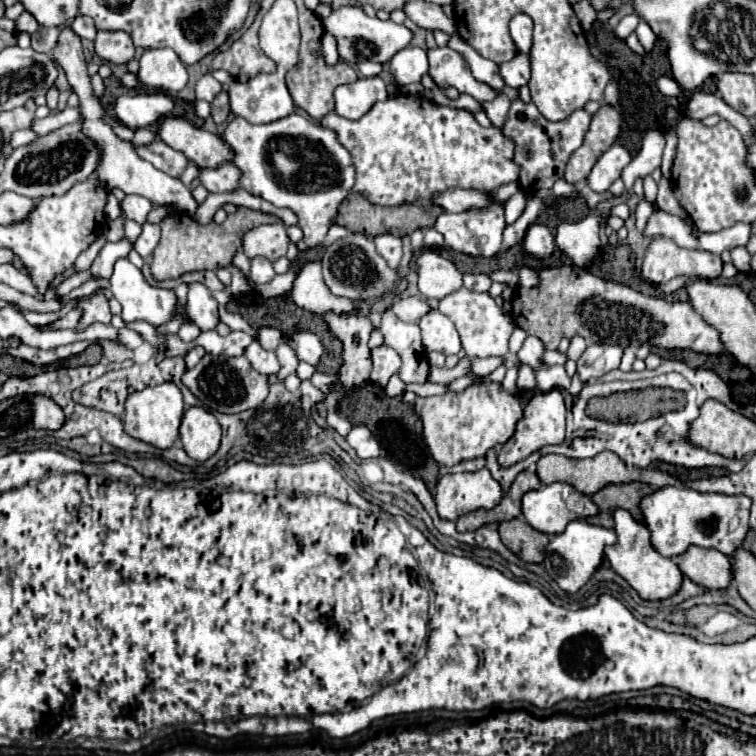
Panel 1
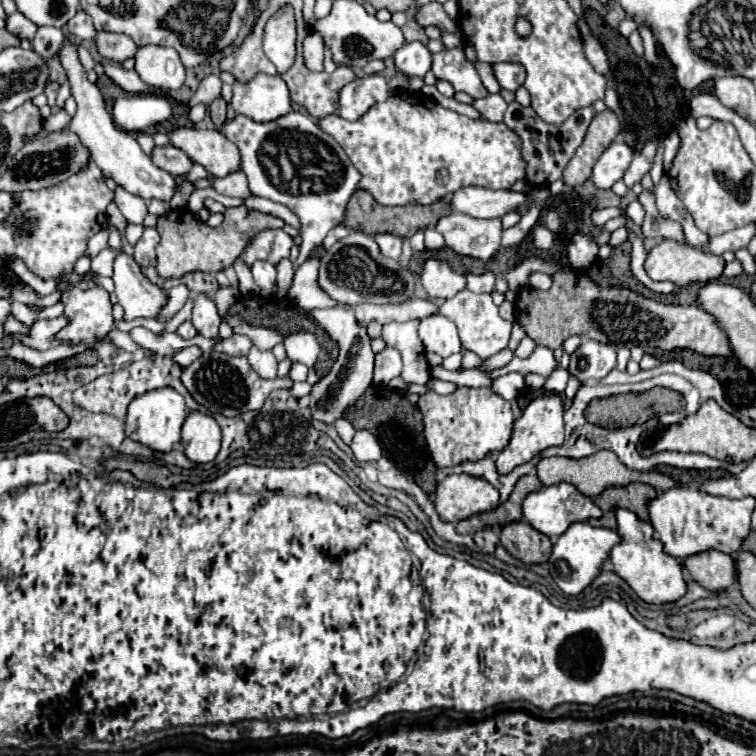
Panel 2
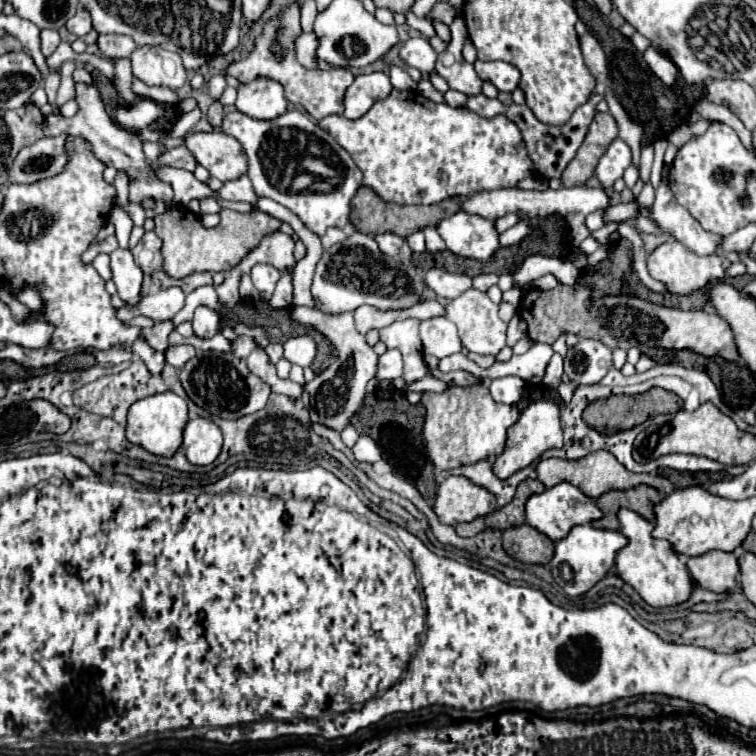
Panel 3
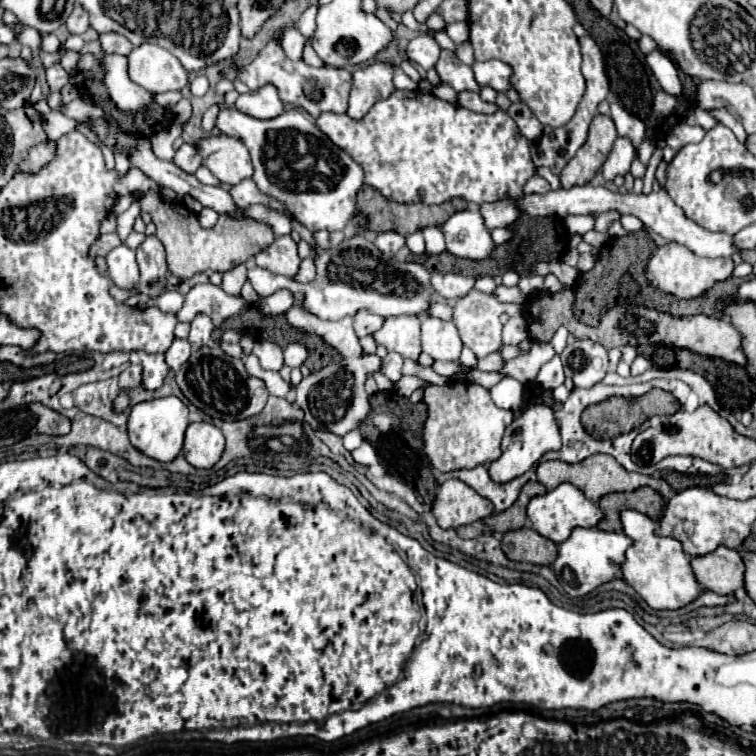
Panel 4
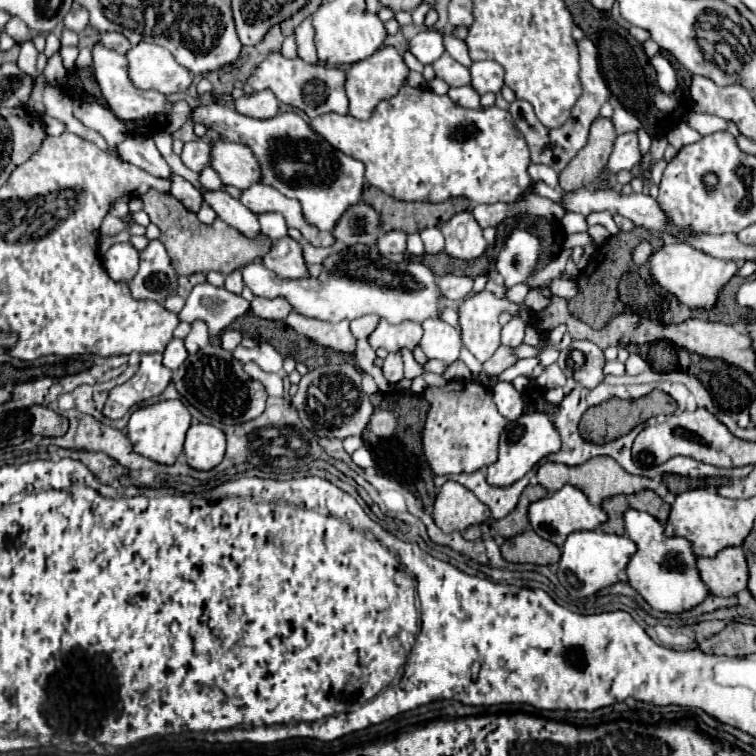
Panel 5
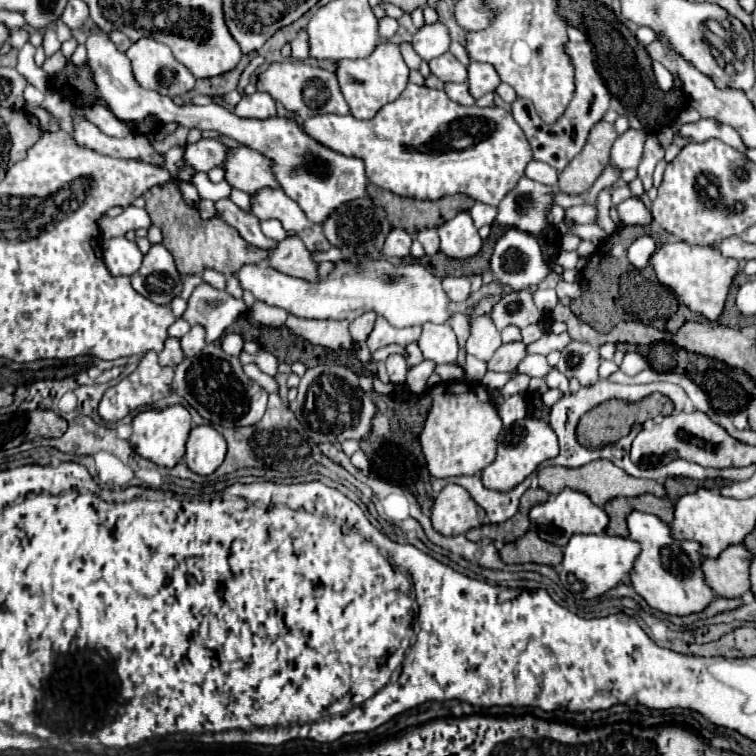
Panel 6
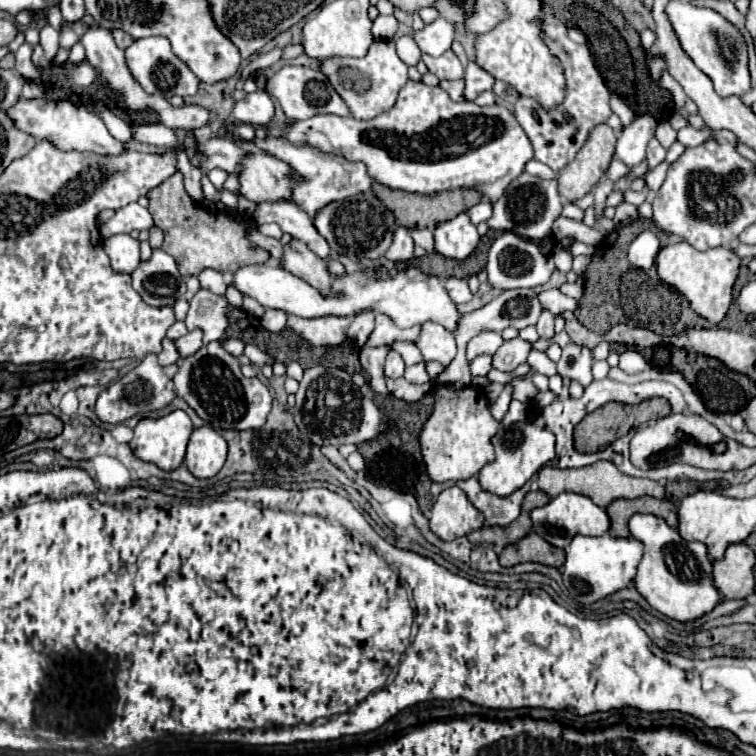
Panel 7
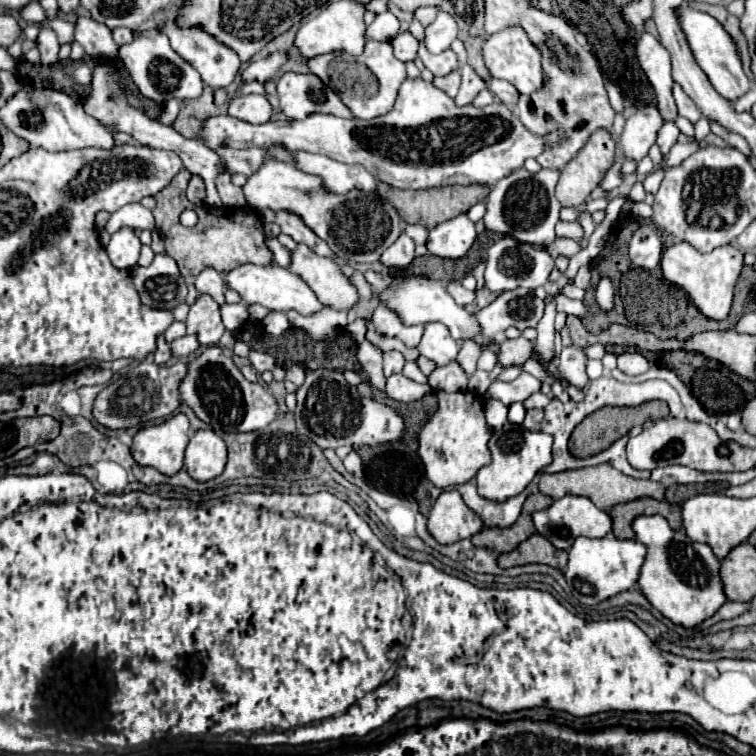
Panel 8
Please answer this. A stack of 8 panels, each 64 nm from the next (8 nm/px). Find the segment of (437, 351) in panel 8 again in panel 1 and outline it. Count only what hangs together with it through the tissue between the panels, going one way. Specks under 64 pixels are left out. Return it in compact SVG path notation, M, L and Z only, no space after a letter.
M430 310L420 318L420 330L422 330L422 344L426 352L438 350L442 354L458 354L462 350L458 332L448 316L440 314L438 310Z

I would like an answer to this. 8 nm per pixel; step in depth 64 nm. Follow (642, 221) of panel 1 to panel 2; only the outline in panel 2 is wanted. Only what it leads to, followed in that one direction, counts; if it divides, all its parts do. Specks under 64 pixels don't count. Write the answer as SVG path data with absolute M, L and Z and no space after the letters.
M634 200L634 202L626 208L626 216L630 216L638 226L642 226L642 220L644 220L644 206L642 206L638 200Z

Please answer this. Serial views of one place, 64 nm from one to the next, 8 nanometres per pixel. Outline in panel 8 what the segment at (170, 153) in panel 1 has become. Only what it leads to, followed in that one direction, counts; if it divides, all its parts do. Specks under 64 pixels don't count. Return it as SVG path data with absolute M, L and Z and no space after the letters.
M222 146L214 150L218 154L218 158L222 160L222 168L228 172L240 172L244 176L250 176L258 170L258 166L264 162L266 152L258 150L258 148L246 148L246 150L238 150L238 148L230 148L230 146Z

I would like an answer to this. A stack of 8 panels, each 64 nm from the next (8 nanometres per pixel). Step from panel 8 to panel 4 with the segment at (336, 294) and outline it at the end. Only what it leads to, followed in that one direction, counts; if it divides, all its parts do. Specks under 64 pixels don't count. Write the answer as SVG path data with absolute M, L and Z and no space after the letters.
M290 236L274 238L274 242L268 248L254 256L254 264L262 268L272 268L272 272L292 278L300 266L296 242Z

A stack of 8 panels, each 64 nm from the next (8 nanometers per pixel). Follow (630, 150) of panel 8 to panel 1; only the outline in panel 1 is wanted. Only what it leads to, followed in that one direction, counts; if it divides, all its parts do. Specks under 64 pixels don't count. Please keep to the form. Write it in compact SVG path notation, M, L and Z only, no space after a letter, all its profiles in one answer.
M614 144L612 148L608 148L598 162L594 164L592 172L586 178L586 184L594 190L594 192L606 192L610 188L610 184L620 178L622 168L630 162L630 154L622 144Z

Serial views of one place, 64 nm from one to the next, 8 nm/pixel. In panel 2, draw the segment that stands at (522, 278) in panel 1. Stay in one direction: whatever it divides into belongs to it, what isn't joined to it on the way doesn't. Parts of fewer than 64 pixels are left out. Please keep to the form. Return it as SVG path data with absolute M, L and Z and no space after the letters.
M532 272L528 276L528 284L532 288L540 288L540 290L548 290L552 286L552 278L548 274L542 274L542 272Z

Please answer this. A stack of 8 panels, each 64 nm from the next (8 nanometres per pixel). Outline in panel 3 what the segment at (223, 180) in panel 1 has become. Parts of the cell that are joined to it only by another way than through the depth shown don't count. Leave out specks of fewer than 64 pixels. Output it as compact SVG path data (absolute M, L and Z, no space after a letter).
M244 174L238 180L228 180L222 184L222 188L218 190L218 194L226 200L242 200L242 202L256 202L256 194L254 188L250 184L250 178Z

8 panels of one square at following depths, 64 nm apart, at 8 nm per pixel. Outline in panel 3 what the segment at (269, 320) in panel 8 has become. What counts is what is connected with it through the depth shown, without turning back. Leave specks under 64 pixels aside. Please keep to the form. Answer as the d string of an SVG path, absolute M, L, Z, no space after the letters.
M292 268L282 272L282 276L276 284L276 292L270 298L272 308L288 308L290 304L292 304Z

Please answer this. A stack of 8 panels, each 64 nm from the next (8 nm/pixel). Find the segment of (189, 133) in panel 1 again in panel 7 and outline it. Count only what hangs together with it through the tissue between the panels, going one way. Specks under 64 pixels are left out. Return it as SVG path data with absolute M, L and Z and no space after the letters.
M246 154L240 160L242 172L238 174L240 192L252 202L290 198L290 186L298 178L286 164L270 154Z

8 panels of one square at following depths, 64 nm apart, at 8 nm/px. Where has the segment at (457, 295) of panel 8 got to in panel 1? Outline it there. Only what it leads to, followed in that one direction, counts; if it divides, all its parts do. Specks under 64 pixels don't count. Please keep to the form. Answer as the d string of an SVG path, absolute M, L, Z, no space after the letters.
M434 250L418 256L418 290L426 298L444 298L462 288L462 272Z

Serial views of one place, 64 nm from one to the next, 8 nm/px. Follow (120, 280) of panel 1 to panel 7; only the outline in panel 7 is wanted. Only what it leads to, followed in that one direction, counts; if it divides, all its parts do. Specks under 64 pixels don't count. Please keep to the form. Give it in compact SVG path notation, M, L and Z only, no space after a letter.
M116 234L104 240L104 252L114 272L132 274L140 264L140 244L130 234Z

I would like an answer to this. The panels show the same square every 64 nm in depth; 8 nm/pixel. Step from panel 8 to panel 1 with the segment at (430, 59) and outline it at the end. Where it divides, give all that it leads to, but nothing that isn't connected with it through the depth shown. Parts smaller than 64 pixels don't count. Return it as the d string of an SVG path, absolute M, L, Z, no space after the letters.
M436 48L428 50L428 62L430 62L430 78L436 82L438 88L456 88L460 94L470 94L478 102L490 102L498 92L490 88L488 84L478 82L470 68L466 66L464 58L450 50L450 48Z

